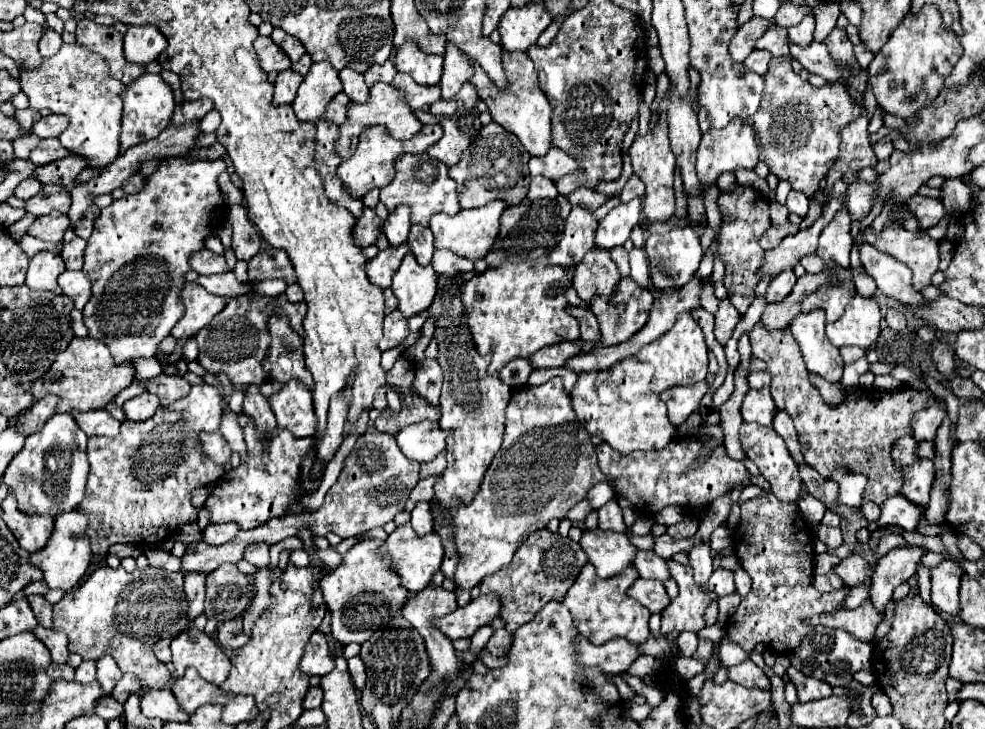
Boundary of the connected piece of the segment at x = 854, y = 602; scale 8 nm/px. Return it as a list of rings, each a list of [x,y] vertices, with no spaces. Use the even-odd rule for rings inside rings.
[[[863,585],[850,588],[850,597],[846,599],[846,605],[848,605],[848,609],[854,609],[868,597],[869,593]]]

